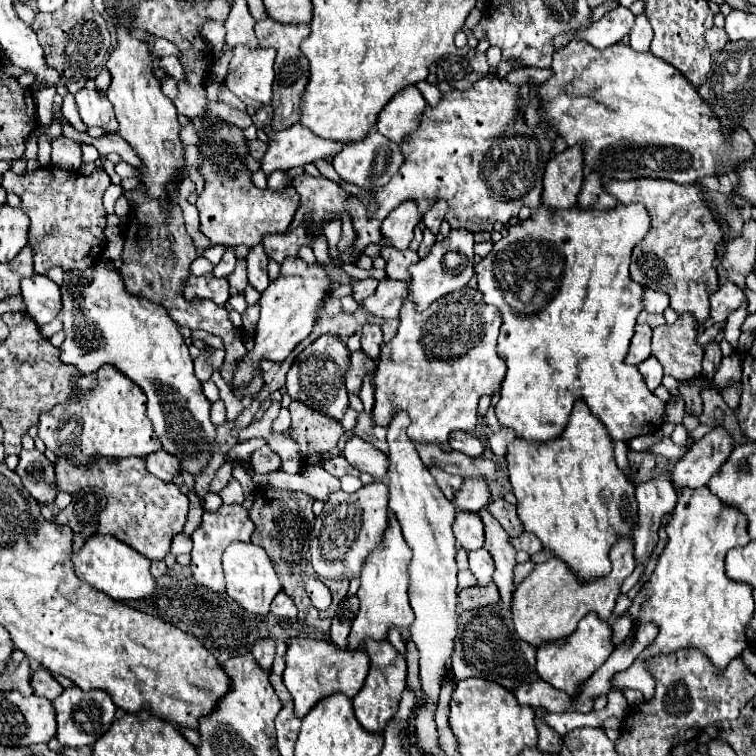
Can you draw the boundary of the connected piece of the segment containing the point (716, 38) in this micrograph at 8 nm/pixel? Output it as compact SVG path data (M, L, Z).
M712 27L706 31L706 43L708 43L708 49L712 53L718 53L724 49L724 45L728 43L728 37L726 37L726 31L724 29L718 29L718 27Z

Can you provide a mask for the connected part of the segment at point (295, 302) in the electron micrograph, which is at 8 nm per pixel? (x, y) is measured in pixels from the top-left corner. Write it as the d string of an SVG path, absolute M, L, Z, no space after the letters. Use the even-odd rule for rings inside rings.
M288 257L280 265L280 275L272 279L270 287L260 297L262 311L256 327L254 349L246 355L246 359L236 369L234 375L236 387L248 385L248 381L254 375L254 369L260 367L260 359L266 357L270 361L284 361L292 353L292 349L312 333L312 327L318 317L318 309L332 287L334 281L330 281L326 269L318 261L306 263L302 257Z

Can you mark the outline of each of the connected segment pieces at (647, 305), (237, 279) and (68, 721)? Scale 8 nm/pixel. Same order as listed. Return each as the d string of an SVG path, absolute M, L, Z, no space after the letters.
M648 289L648 291L642 295L642 303L644 303L644 309L646 309L648 313L662 313L662 311L668 307L668 295Z
M238 261L236 265L236 271L228 277L228 283L232 289L236 289L238 293L244 293L246 285L248 285L248 277L246 277L246 263L244 261Z
M68 687L68 689L64 689L64 693L60 697L56 697L52 701L52 705L56 709L56 721L58 721L56 739L64 747L94 745L98 741L98 737L102 737L102 733L106 733L110 729L114 715L116 715L116 705L114 705L112 697L102 689L82 691L78 687Z

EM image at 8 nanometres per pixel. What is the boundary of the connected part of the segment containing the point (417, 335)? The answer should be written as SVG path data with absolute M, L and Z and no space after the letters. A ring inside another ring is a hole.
M460 289L454 295L442 297L434 301L426 311L418 313L414 303L406 299L400 309L400 327L392 341L382 345L382 353L378 359L376 375L372 377L374 385L374 409L372 423L386 427L390 417L396 411L406 411L410 417L408 437L420 439L420 443L448 443L452 431L474 431L476 429L476 409L478 399L482 395L494 395L500 387L506 365L496 353L496 339L500 333L502 317L494 305L478 305L476 289Z

